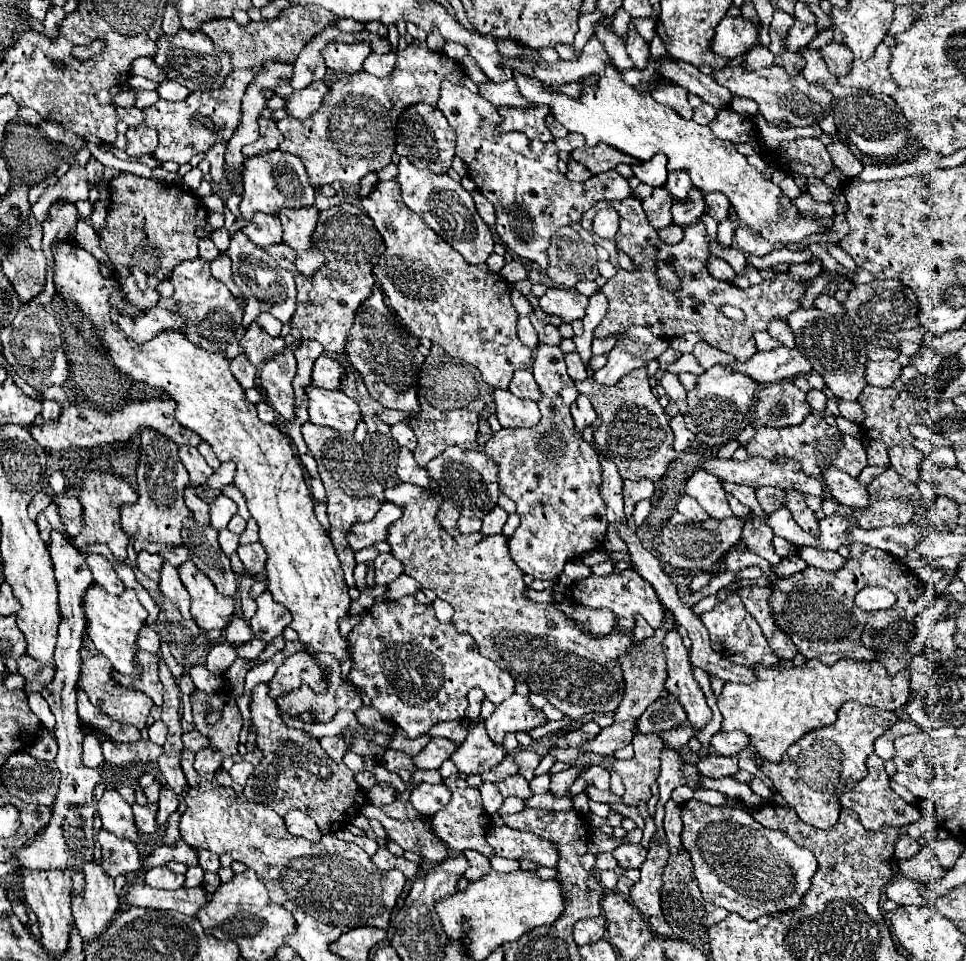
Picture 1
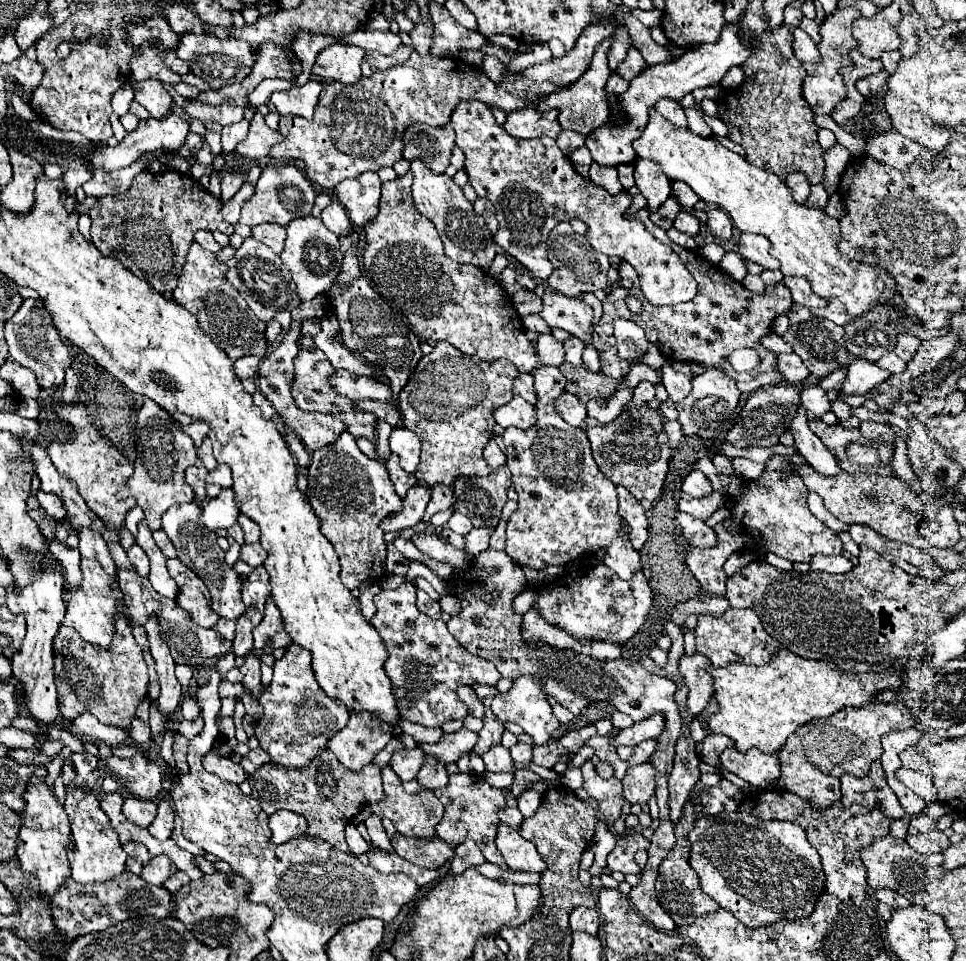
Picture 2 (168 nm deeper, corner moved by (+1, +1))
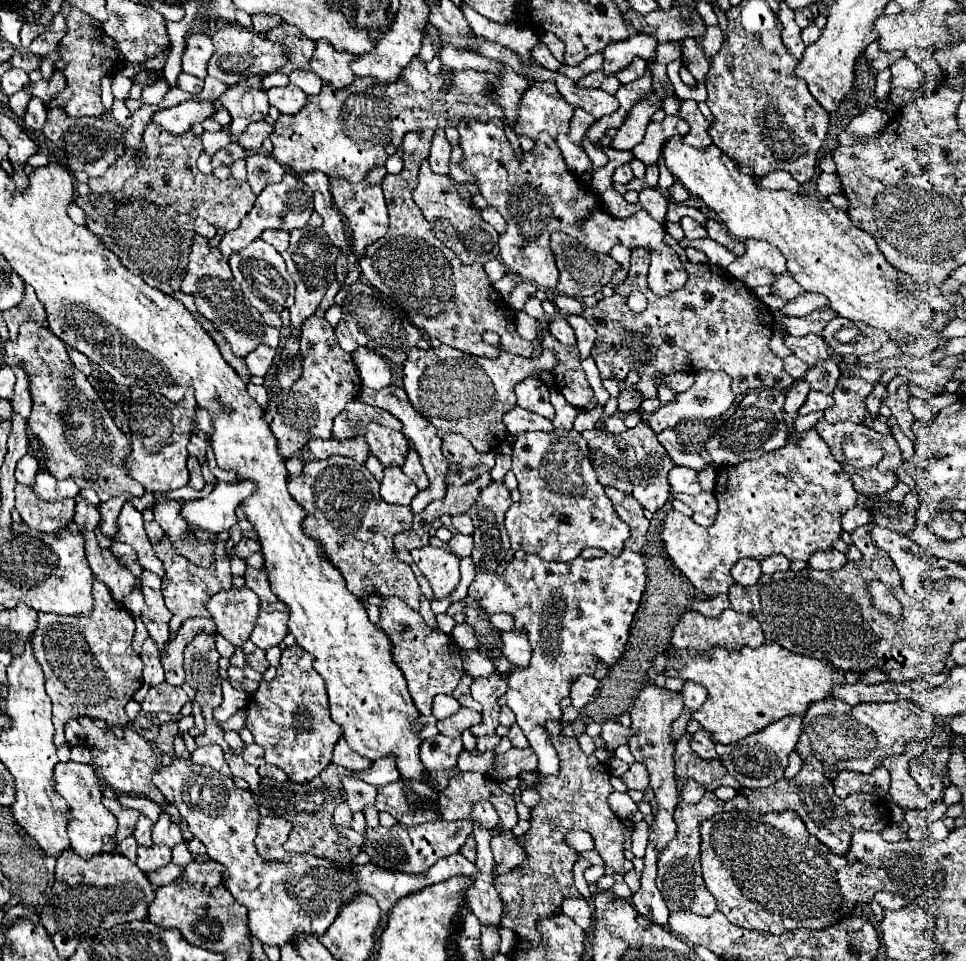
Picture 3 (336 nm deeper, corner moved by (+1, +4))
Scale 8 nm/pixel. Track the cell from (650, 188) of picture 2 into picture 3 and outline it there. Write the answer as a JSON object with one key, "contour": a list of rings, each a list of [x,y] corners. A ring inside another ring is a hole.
{"contour":[[[645,187],[645,189],[639,193],[639,197],[641,197],[643,209],[645,209],[653,219],[665,223],[665,215],[667,215],[667,199],[665,199],[659,191],[649,189],[649,187]]]}

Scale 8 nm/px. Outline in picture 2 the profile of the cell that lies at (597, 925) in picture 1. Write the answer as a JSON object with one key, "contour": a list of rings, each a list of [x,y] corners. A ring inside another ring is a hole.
{"contour":[[[575,908],[569,916],[569,924],[573,932],[589,932],[589,934],[597,934],[599,930],[599,914],[597,910],[589,910],[589,908]]]}

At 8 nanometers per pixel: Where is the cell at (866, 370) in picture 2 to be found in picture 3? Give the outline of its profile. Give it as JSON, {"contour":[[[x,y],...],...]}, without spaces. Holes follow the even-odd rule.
{"contour":[[[845,377],[837,381],[837,387],[833,391],[835,405],[825,411],[825,421],[837,423],[837,421],[851,421],[863,425],[865,419],[877,419],[877,415],[871,415],[865,407],[865,397],[873,391],[873,383],[857,377]]]}

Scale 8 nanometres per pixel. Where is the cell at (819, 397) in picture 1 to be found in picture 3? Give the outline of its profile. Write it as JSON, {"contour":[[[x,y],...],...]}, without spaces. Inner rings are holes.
{"contour":[[[811,391],[807,401],[801,405],[799,415],[807,415],[807,413],[813,413],[813,411],[825,411],[831,405],[833,405],[833,397],[831,395],[821,393],[821,391]]]}

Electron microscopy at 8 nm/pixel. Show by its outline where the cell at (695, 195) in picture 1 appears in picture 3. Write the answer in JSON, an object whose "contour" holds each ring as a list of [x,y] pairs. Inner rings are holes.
{"contour":[[[685,217],[685,219],[681,221],[681,227],[683,227],[683,231],[685,231],[685,237],[687,237],[687,239],[705,239],[705,237],[707,237],[705,227],[703,227],[703,225],[699,225],[695,219]]]}

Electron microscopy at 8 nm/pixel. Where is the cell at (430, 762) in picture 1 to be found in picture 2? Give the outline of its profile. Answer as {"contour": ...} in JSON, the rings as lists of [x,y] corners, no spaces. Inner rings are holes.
{"contour":[[[421,746],[413,748],[413,750],[395,750],[393,756],[391,756],[391,762],[389,766],[395,770],[395,774],[401,778],[401,780],[415,780],[417,772],[421,770],[421,764],[425,760],[425,752]]]}

